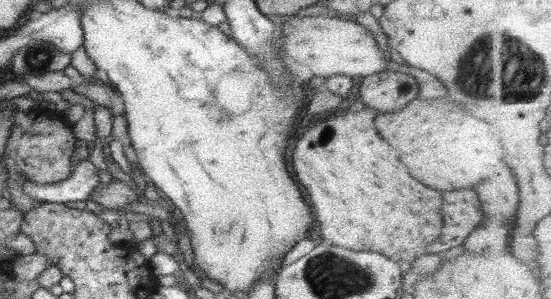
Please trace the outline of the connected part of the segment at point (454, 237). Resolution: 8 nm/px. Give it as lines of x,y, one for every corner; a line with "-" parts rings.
455,190
443,196
441,234
425,249
426,254
443,255
449,248
462,245
484,213
471,190

